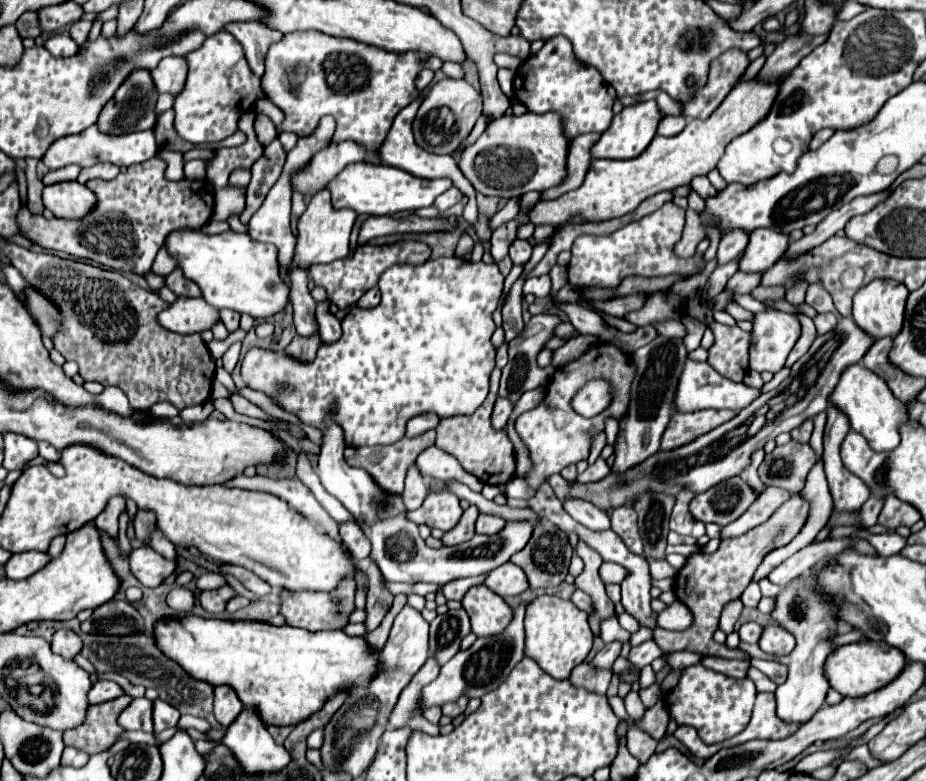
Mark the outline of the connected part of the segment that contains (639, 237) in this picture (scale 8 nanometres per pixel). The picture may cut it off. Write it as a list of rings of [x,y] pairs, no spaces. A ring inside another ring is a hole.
[[[672,201],[664,203],[654,213],[618,229],[608,237],[590,237],[582,235],[572,245],[572,261],[568,265],[568,283],[582,289],[582,287],[616,287],[626,275],[670,275],[670,273],[684,273],[694,275],[702,269],[702,255],[694,255],[694,259],[678,259],[672,253],[674,243],[682,235],[686,211]]]

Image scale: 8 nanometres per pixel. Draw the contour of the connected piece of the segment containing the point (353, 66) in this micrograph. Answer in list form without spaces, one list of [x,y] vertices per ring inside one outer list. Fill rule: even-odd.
[[[316,31],[288,33],[268,49],[266,71],[262,77],[262,91],[276,107],[284,111],[286,125],[280,127],[282,131],[294,131],[296,135],[310,135],[316,129],[322,115],[332,115],[338,121],[336,133],[332,137],[334,141],[354,139],[372,153],[372,149],[378,149],[380,143],[384,141],[398,111],[418,97],[414,79],[422,69],[422,63],[420,63],[422,59],[424,59],[422,53],[412,53],[412,51],[388,53],[384,49],[372,49],[372,45],[360,45],[360,41],[328,37]],[[290,67],[304,67],[304,79],[300,83],[294,83],[294,85],[290,83],[288,79]]]

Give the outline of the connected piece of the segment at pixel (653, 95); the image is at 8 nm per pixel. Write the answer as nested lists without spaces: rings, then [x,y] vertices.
[[[653,90],[641,95],[641,102],[655,99],[659,109],[665,115],[681,116],[683,106],[681,103],[674,101],[666,92],[662,90]]]

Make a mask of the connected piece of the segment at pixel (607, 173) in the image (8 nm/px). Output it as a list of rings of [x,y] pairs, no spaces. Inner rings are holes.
[[[756,79],[738,83],[706,121],[690,119],[682,133],[674,137],[654,137],[640,157],[629,160],[594,159],[584,183],[576,191],[568,191],[554,201],[536,201],[528,211],[530,223],[558,227],[572,221],[574,217],[592,223],[610,221],[632,213],[646,197],[654,193],[688,185],[692,177],[706,175],[716,167],[718,159],[724,155],[726,143],[754,127],[756,121],[760,121],[770,111],[776,93],[778,83],[764,85]]]

